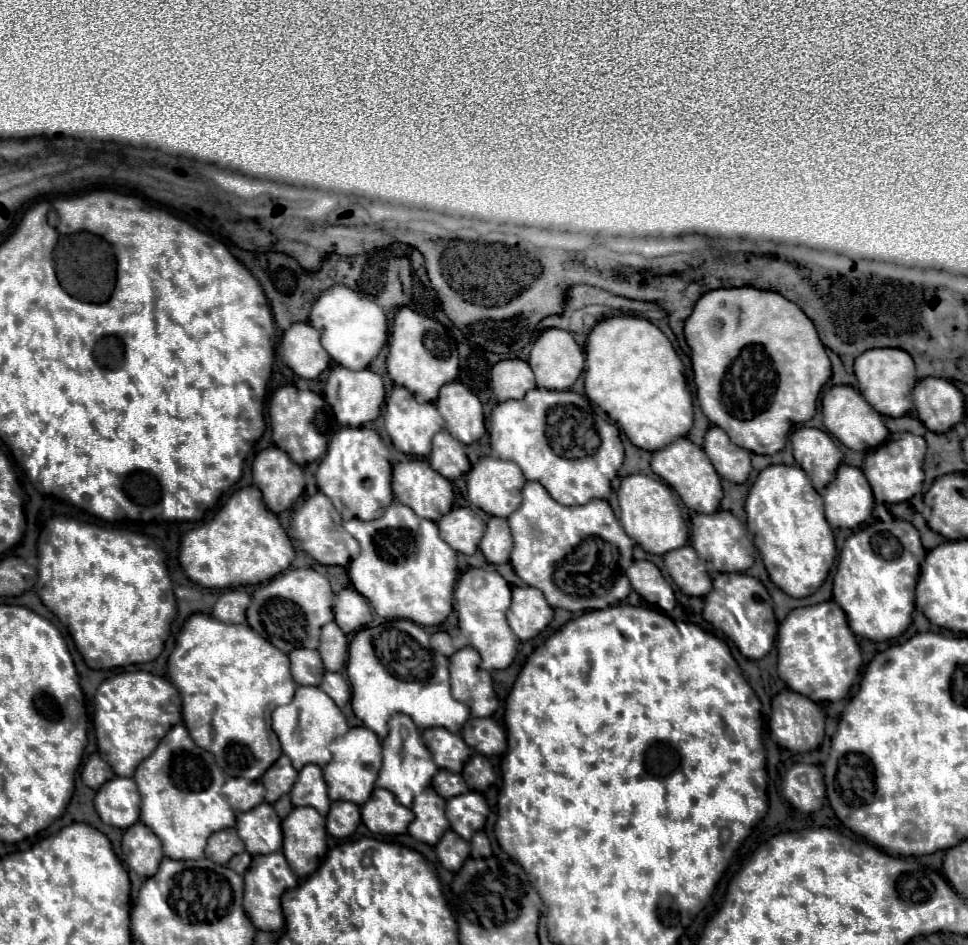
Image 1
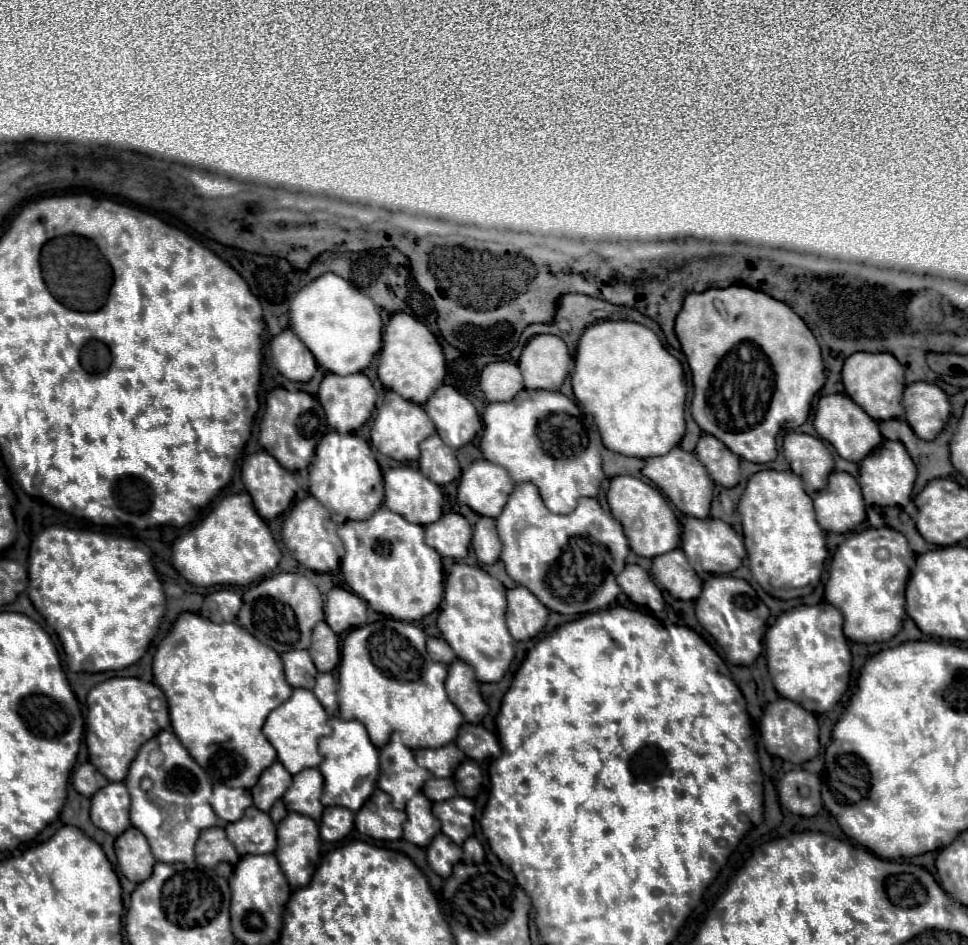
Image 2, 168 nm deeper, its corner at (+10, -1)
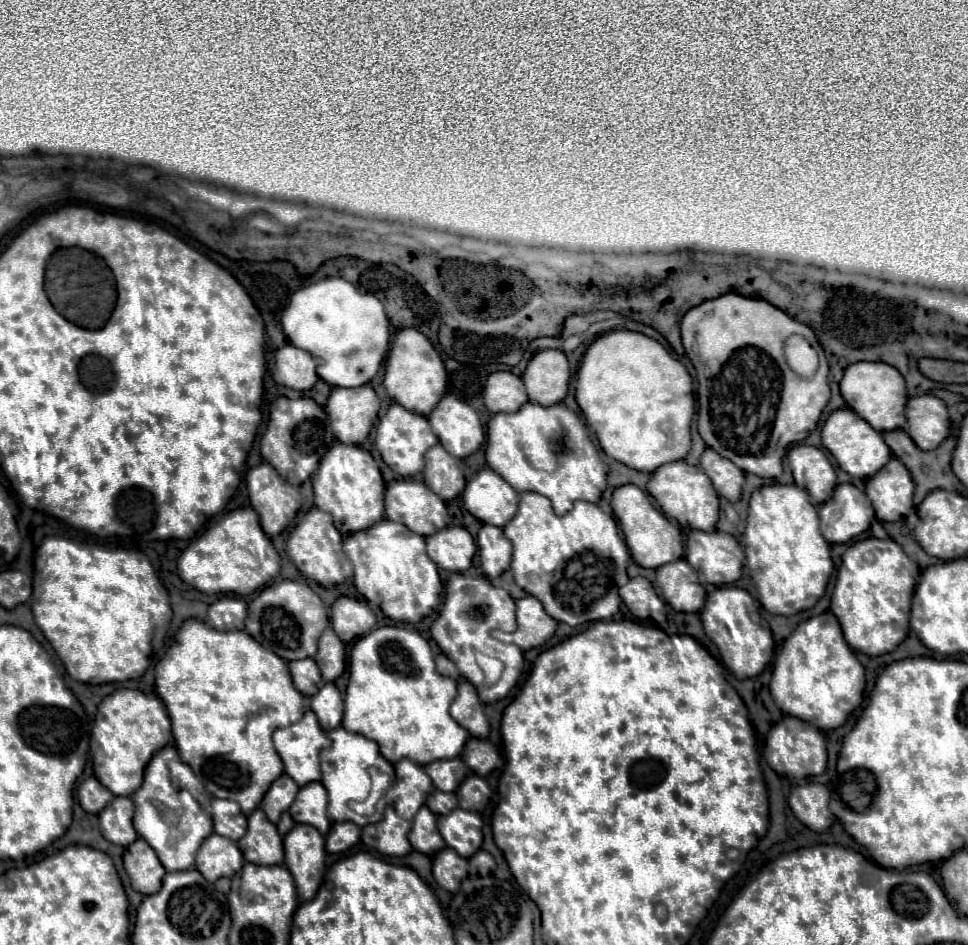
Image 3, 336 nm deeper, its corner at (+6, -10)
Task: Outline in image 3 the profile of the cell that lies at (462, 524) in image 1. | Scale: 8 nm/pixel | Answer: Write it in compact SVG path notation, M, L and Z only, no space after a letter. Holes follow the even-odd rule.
M447 526L425 538L427 556L445 570L465 572L475 556L475 540L463 526Z

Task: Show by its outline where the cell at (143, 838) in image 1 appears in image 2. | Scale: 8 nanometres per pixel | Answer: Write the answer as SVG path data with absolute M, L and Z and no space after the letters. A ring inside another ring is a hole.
M131 827L131 829L127 829L127 833L119 835L117 841L115 841L115 853L117 853L117 859L119 859L121 873L129 881L141 883L147 877L151 877L155 857L149 849L145 835L139 829Z

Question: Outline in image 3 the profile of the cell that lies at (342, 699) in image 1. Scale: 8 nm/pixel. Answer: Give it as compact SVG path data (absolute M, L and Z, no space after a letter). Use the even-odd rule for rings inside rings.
M333 682L325 684L311 700L311 710L317 714L317 720L323 730L333 730L341 724L343 718L343 698Z

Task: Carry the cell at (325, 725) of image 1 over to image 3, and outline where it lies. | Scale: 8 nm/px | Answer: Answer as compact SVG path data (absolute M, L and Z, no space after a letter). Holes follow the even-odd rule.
M311 708L305 710L303 718L291 726L279 728L273 734L273 744L277 754L281 756L283 764L285 764L285 772L299 784L305 786L309 782L321 780L321 770L319 770L319 752L327 746L331 746L331 740L327 738L325 730L319 726L319 720L315 718L315 712Z

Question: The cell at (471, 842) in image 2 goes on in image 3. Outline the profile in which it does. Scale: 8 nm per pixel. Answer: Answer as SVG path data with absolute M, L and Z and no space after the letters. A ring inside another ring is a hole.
M479 850L477 854L473 854L469 858L469 870L471 874L477 874L477 876L487 876L493 872L493 856L487 854L485 850Z

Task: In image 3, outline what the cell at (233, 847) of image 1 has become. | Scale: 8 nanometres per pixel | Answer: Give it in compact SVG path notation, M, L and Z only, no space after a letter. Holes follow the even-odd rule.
M211 834L197 852L195 868L207 878L207 882L215 882L221 876L231 878L237 874L243 868L243 862L243 854L235 842L219 834Z

